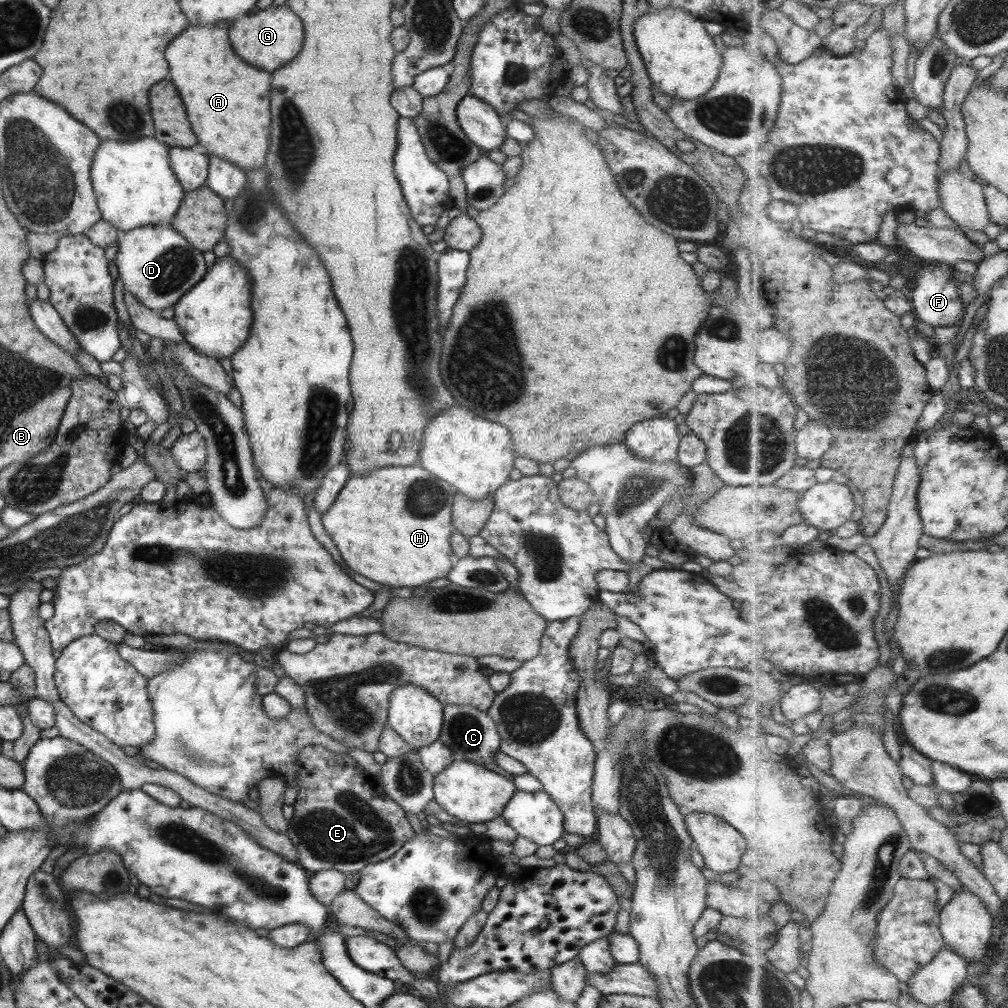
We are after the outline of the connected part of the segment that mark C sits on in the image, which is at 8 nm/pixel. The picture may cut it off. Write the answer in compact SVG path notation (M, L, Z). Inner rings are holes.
M445 705L442 720L438 739L452 750L455 761L465 759L480 765L492 762L492 754L499 750L500 739L486 711L478 711L469 705Z

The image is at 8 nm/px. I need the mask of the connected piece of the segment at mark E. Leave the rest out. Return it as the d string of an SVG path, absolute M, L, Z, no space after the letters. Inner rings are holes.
M321 745L305 746L296 756L296 775L299 790L285 835L297 849L296 864L301 868L311 872L335 869L351 876L368 864L389 858L415 833L404 817L404 810L373 781L370 772L361 768L347 753L336 753Z

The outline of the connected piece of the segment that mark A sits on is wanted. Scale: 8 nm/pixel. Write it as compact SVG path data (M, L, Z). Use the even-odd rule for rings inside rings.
M221 21L205 26L187 26L181 34L171 38L165 48L165 60L169 64L169 78L183 100L187 120L197 137L196 147L206 155L221 157L245 170L264 164L263 154L269 140L269 74L239 60L228 40L230 24Z

